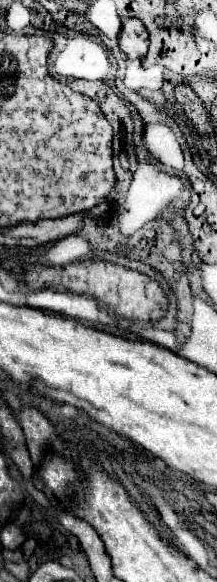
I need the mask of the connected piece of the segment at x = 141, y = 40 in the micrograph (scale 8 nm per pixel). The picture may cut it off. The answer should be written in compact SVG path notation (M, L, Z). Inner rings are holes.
M126 19L122 25L118 45L126 53L128 59L142 59L148 51L146 27L138 19Z

